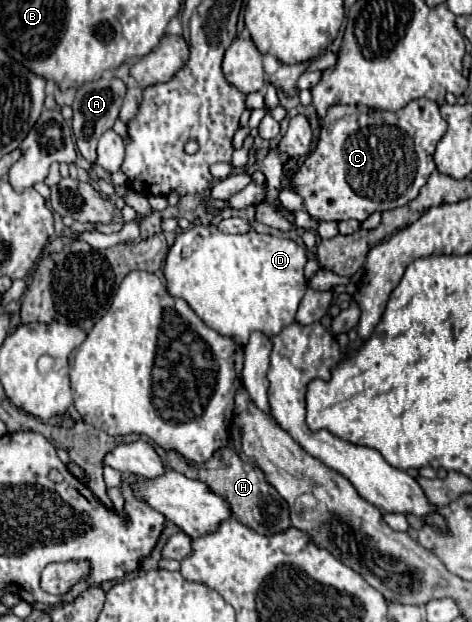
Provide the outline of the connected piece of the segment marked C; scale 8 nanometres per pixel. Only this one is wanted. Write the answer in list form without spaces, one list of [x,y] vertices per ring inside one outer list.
[[[427,98],[411,100],[407,106],[403,106],[397,112],[375,110],[363,104],[331,106],[327,116],[321,122],[317,146],[289,176],[289,186],[293,188],[293,192],[297,192],[303,198],[305,212],[315,222],[331,222],[331,220],[363,222],[373,212],[387,212],[405,206],[413,198],[417,198],[419,190],[425,186],[425,182],[437,168],[433,154],[445,130],[447,130],[447,122],[441,118],[439,106]]]

